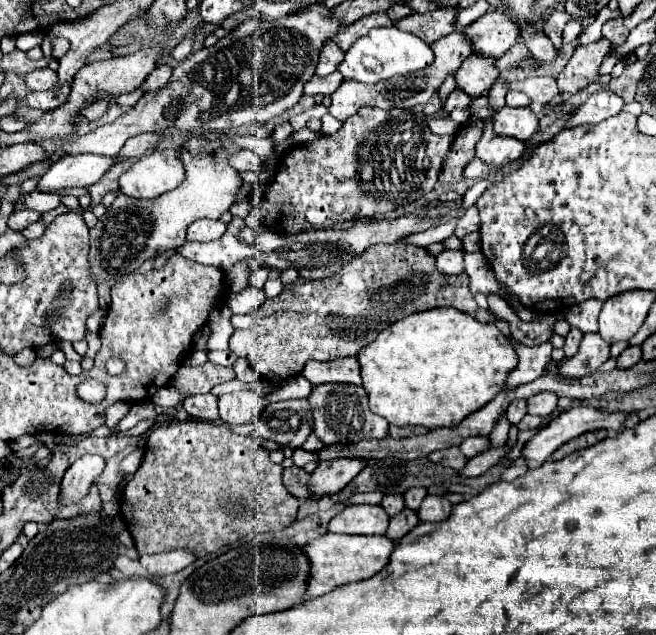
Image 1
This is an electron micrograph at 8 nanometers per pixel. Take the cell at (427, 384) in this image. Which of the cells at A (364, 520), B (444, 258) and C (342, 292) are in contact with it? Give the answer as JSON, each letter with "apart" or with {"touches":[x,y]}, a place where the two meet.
{"A":"apart","B":"apart","C":{"touches":[428,310]}}

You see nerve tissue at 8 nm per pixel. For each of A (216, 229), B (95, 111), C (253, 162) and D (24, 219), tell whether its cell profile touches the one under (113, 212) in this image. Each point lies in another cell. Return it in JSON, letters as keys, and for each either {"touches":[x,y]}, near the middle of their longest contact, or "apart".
{"A":{"touches":[198,220]},"B":"apart","C":{"touches":[229,163]},"D":"apart"}

